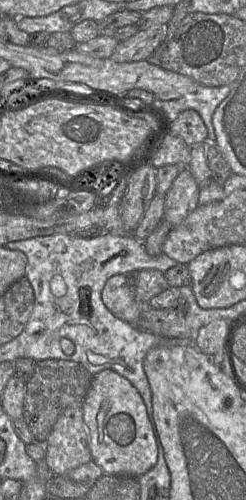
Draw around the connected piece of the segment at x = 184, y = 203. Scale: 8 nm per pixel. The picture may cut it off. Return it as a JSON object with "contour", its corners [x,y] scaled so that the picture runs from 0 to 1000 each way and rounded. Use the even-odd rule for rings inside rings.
{"contour":[[[748,336],[671,390],[667,440],[695,454],[736,448],[809,404],[809,372],[764,336]]]}

